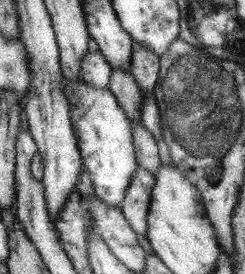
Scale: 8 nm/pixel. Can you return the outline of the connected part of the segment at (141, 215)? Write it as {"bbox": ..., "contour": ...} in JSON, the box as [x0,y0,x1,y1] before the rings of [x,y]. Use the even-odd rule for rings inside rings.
{"bbox":[121,167,156,237],"contour":[[[139,167],[135,177],[129,182],[121,210],[130,227],[137,235],[147,237],[147,217],[151,203],[152,189],[156,178],[145,169]]]}

